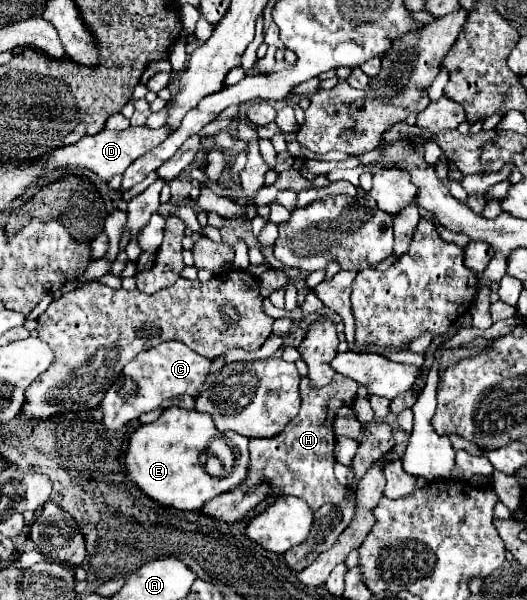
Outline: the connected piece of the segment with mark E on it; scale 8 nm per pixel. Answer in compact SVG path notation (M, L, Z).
M168 407L160 419L136 429L126 453L130 479L158 503L182 511L198 511L224 491L236 489L248 475L250 439L236 431L220 431L206 413Z

